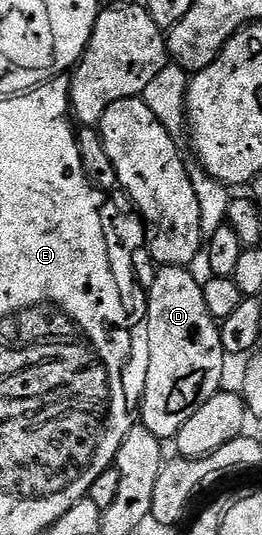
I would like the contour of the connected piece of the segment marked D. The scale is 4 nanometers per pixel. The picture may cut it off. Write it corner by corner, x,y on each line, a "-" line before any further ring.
162,266
153,276
153,284
147,288
149,295
149,324
145,335
149,338
149,364
145,367
145,396
141,399
140,422
162,441
172,440
179,429
199,409
199,405
222,390
221,378
225,375
227,356
221,340
218,320
207,313
207,303
203,301
202,280
192,275
189,267

